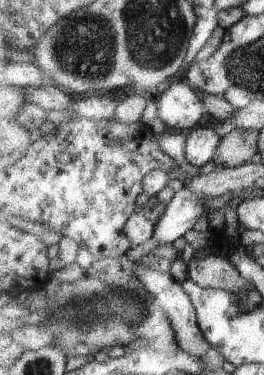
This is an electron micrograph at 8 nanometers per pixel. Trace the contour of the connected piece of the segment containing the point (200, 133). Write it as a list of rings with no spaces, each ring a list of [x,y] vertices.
[[[197,128],[188,135],[186,143],[187,159],[196,166],[203,167],[213,161],[222,137],[212,128]]]

